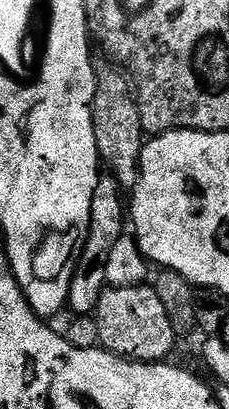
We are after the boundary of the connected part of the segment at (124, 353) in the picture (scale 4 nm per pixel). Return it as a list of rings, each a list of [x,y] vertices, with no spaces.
[[[150,284],[104,289],[93,316],[99,332],[99,345],[116,357],[163,363],[175,349],[177,335],[169,323],[169,315],[165,315],[165,306]]]

